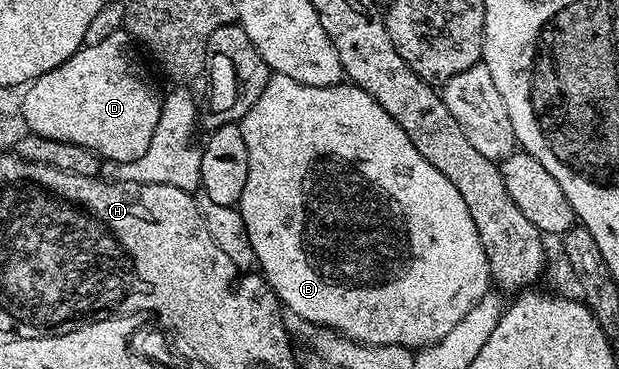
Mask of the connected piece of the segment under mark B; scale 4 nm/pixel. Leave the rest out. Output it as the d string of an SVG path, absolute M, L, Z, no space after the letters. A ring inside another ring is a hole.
M273 73L267 87L263 87L263 95L255 99L251 111L242 117L240 122L243 131L243 143L247 143L247 187L243 187L243 195L239 208L243 215L243 223L247 227L247 239L251 239L251 247L257 256L257 265L275 295L286 310L294 313L294 318L310 321L318 326L325 326L341 333L351 340L363 345L404 345L417 351L422 347L435 344L483 295L490 292L491 278L487 255L483 251L483 243L479 239L479 231L475 227L475 219L471 219L471 211L467 211L467 203L463 203L463 195L455 188L455 183L443 175L443 171L435 171L419 151L415 151L415 143L407 139L407 131L367 95L358 85L342 83L331 87L311 87L303 83L295 83L295 79L287 79L287 75Z

